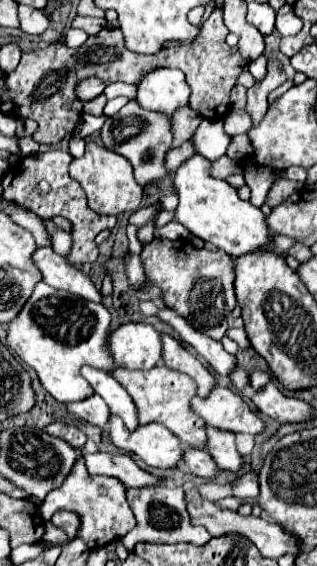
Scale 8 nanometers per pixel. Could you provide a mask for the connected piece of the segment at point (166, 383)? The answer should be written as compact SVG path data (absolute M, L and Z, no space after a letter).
M157 365L149 371L129 371L129 369L117 369L113 377L127 389L127 393L133 397L139 421L145 423L161 423L167 429L171 429L185 445L193 449L205 449L207 447L207 433L205 433L205 421L191 409L191 399L197 395L197 383L165 365Z

